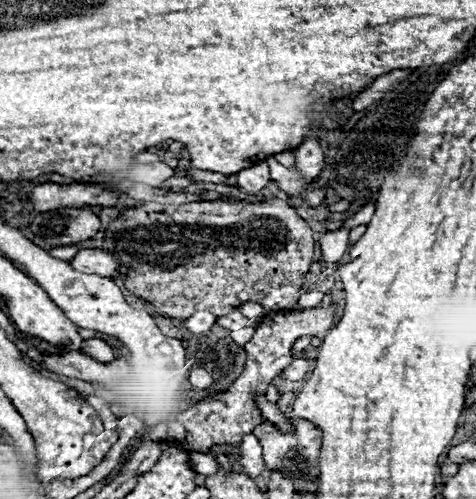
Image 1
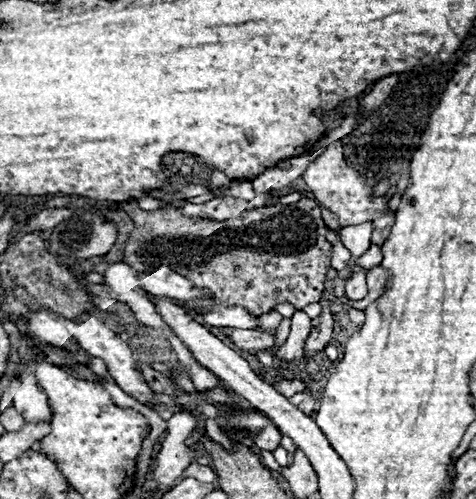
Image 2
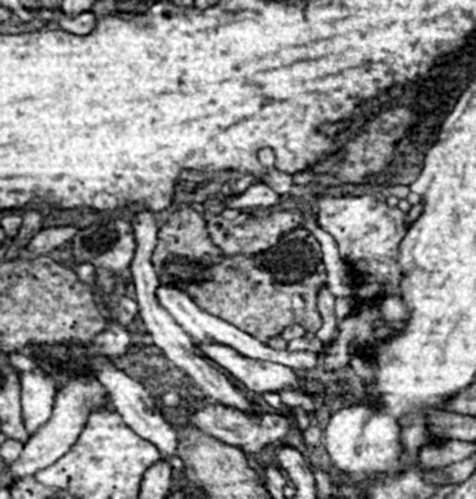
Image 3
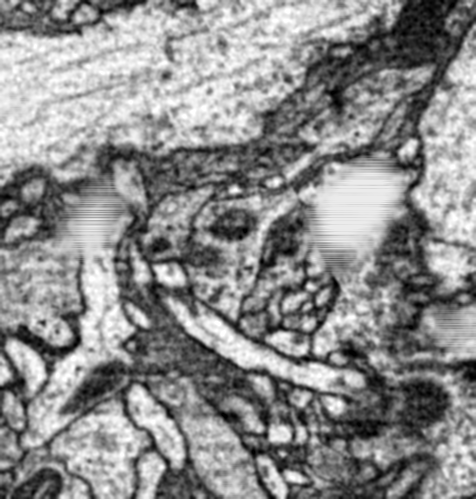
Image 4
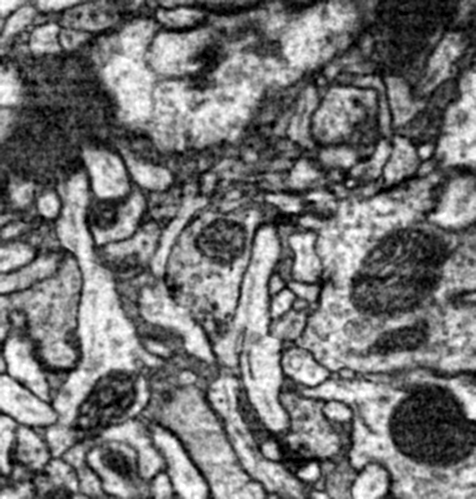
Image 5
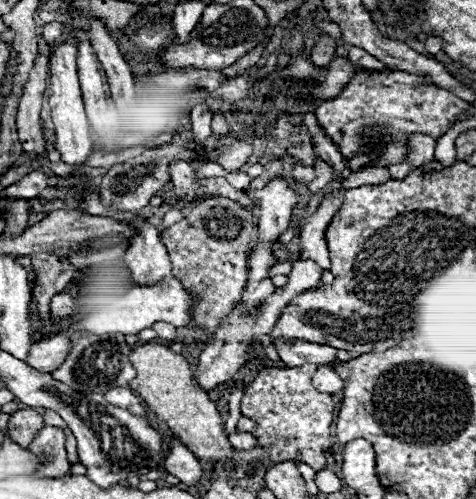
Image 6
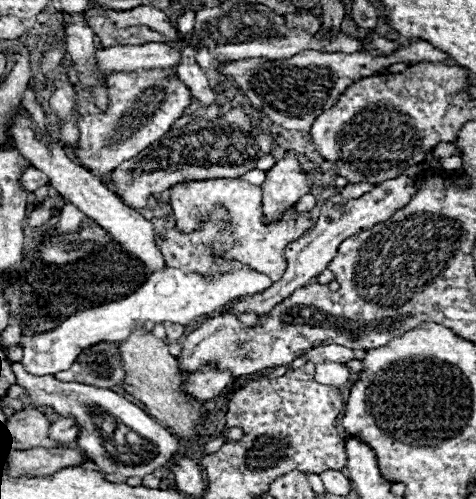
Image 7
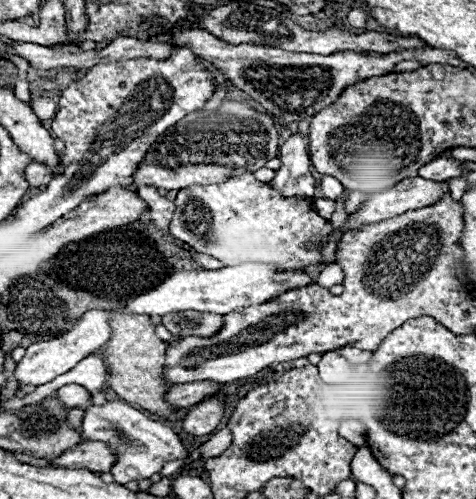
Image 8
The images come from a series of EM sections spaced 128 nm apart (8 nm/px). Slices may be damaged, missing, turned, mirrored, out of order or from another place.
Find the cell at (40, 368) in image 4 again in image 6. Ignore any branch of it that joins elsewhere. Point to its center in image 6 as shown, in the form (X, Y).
(10, 282)

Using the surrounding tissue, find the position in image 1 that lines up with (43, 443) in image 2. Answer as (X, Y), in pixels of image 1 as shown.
(9, 434)

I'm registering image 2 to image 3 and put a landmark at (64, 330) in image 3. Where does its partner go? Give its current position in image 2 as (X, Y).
(47, 312)

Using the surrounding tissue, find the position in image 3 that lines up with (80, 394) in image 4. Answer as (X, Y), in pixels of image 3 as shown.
(86, 410)

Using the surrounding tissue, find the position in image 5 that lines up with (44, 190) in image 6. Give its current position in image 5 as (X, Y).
(36, 216)

